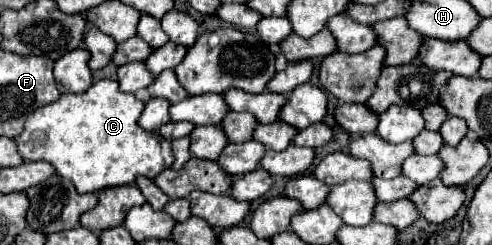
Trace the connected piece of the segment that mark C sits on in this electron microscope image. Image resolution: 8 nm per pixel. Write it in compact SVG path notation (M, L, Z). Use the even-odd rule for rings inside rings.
M102 79L84 93L66 93L60 95L58 101L34 109L34 113L30 113L30 117L26 119L24 131L20 133L16 147L24 159L48 161L56 169L56 175L74 183L78 193L96 193L104 187L134 183L138 175L154 179L162 169L170 167L174 159L170 155L170 141L160 137L160 133L156 137L156 133L138 127L138 117L142 109L144 103L130 93L122 93L118 89L118 81Z

